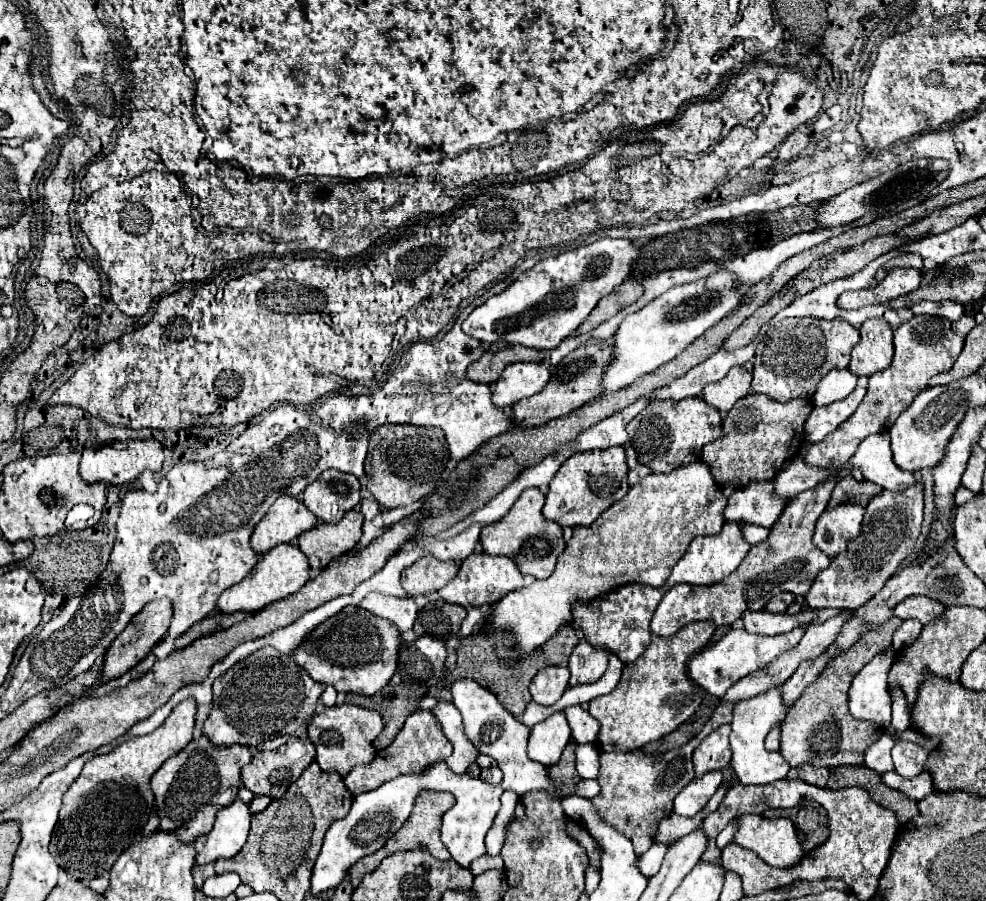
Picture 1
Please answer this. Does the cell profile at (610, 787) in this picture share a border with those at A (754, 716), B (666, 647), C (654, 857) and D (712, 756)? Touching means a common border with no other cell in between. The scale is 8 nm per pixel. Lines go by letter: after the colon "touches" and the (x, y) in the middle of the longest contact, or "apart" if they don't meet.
A: touches (732, 713)
B: touches (620, 752)
C: touches (646, 851)
D: touches (699, 743)

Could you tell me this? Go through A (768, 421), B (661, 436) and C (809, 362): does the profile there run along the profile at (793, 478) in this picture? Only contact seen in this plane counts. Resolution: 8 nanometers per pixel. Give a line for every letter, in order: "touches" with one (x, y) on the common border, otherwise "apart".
A: touches (782, 465)
B: apart
C: apart

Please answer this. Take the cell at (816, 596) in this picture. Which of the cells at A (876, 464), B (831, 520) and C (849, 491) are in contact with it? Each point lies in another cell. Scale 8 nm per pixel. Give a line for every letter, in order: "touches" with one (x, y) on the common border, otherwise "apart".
A: touches (902, 489)
B: touches (853, 539)
C: touches (874, 497)

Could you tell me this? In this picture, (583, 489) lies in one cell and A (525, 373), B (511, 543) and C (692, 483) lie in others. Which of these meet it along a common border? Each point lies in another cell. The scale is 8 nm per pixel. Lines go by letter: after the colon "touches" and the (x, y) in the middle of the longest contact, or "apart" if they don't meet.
A: apart
B: touches (546, 517)
C: touches (602, 511)

